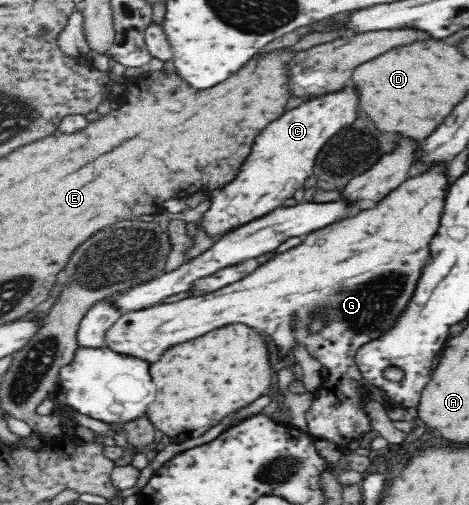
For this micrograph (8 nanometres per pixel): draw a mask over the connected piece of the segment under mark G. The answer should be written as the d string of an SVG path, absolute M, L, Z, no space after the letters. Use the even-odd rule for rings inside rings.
M434 163L430 167L417 170L411 178L390 191L372 209L360 211L355 216L308 233L301 244L277 253L268 263L260 265L257 271L233 285L224 286L214 293L200 297L186 297L171 304L126 311L105 333L105 345L118 353L154 363L165 349L173 345L193 340L225 325L243 323L262 334L266 333L280 349L288 353L292 353L296 347L304 347L306 353L316 359L321 369L324 369L324 383L315 390L316 397L322 395L320 391L332 391L338 393L340 399L340 395L346 395L342 391L348 391L346 387L350 383L350 401L312 400L306 413L308 433L314 437L330 439L344 450L349 443L360 439L371 429L371 420L364 408L364 403L370 400L367 395L369 383L356 365L357 351L362 345L388 333L398 323L398 317L408 309L416 293L424 272L423 267L430 259L430 243L440 229L440 219L444 214L446 195L450 189L447 175L450 163ZM314 319L319 319L323 325L315 332L310 328Z

